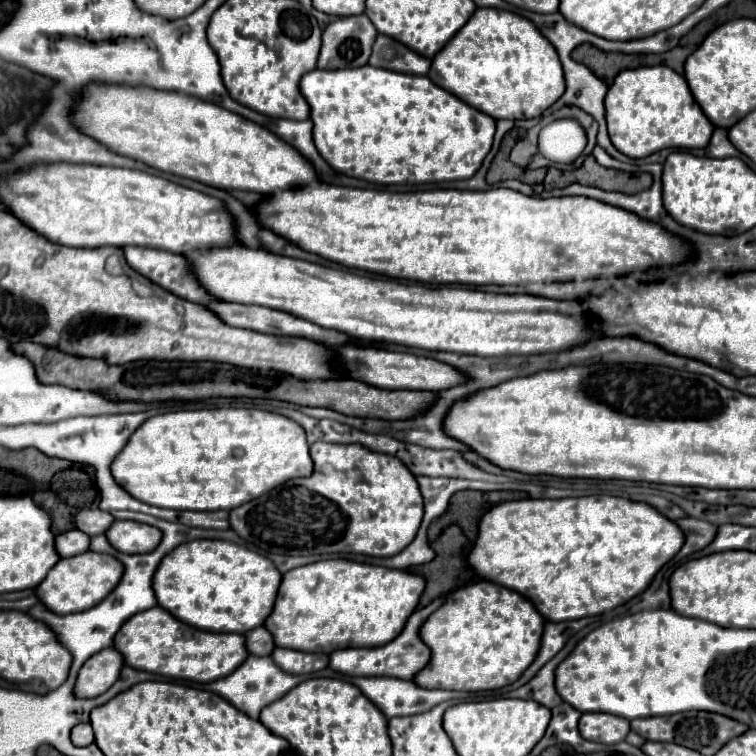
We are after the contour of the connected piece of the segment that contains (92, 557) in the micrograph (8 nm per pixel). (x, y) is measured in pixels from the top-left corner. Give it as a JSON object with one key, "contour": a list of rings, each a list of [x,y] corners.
{"contour":[[[86,551],[76,557],[60,559],[54,565],[54,569],[48,573],[48,577],[36,587],[36,595],[54,613],[86,611],[92,605],[98,605],[98,601],[102,601],[102,597],[106,597],[106,593],[110,593],[114,585],[118,585],[122,573],[124,573],[124,565],[116,557]]]}

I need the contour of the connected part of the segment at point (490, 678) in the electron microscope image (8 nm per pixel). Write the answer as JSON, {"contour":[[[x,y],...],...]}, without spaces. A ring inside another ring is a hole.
{"contour":[[[480,581],[470,587],[458,589],[450,593],[446,603],[436,609],[420,629],[422,641],[432,649],[432,661],[414,677],[414,681],[418,681],[418,685],[430,685],[430,689],[442,687],[454,691],[486,691],[510,685],[518,681],[524,669],[534,661],[542,643],[544,623],[546,621],[536,611],[536,607],[526,597],[508,587]]]}

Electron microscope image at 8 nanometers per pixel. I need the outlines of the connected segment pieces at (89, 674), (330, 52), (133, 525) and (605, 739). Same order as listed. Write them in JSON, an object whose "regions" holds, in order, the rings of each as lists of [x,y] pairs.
{"regions":[[[[102,649],[92,655],[78,673],[76,695],[78,697],[96,697],[108,691],[124,667],[124,657],[114,649]]],[[[366,15],[332,21],[322,33],[318,69],[346,69],[368,63],[376,29]]],[[[114,521],[106,537],[122,553],[150,553],[160,545],[162,531],[138,521]]],[[[582,713],[580,717],[580,733],[586,741],[596,743],[620,743],[626,739],[630,731],[630,721],[624,717],[608,715],[608,713]]]]}

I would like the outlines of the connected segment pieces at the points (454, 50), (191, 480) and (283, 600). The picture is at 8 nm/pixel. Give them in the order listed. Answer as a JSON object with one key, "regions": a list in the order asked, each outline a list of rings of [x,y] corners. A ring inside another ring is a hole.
{"regions":[[[[494,7],[474,11],[470,21],[432,59],[428,77],[494,119],[540,117],[564,93],[562,63],[554,45],[530,19]]],[[[202,409],[202,411],[174,411],[150,417],[126,443],[126,449],[114,459],[112,473],[118,485],[122,485],[138,501],[146,501],[154,507],[166,507],[178,511],[231,510],[270,489],[282,485],[282,481],[308,477],[314,471],[308,441],[304,429],[284,415],[276,415],[260,409]]],[[[324,559],[304,567],[288,571],[282,579],[276,605],[264,627],[274,635],[276,645],[292,647],[298,651],[332,653],[334,649],[346,649],[350,645],[314,645],[314,643],[360,643],[360,645],[384,645],[402,633],[408,617],[414,613],[420,595],[426,587],[424,577],[408,573],[404,569],[386,569],[378,565],[358,563],[350,559]]]]}

